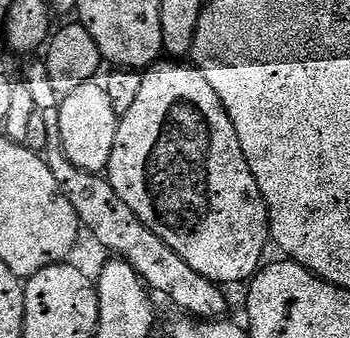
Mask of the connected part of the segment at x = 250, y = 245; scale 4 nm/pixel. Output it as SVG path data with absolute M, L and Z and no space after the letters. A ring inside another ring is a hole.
M153 64L143 74L142 88L130 111L119 118L107 181L145 227L186 259L198 275L221 287L235 281L251 282L265 260L264 248L270 245L270 222L262 191L246 163L246 155L242 155L234 123L230 123L230 115L214 95L214 87L206 83L202 70L191 64L160 64Z

